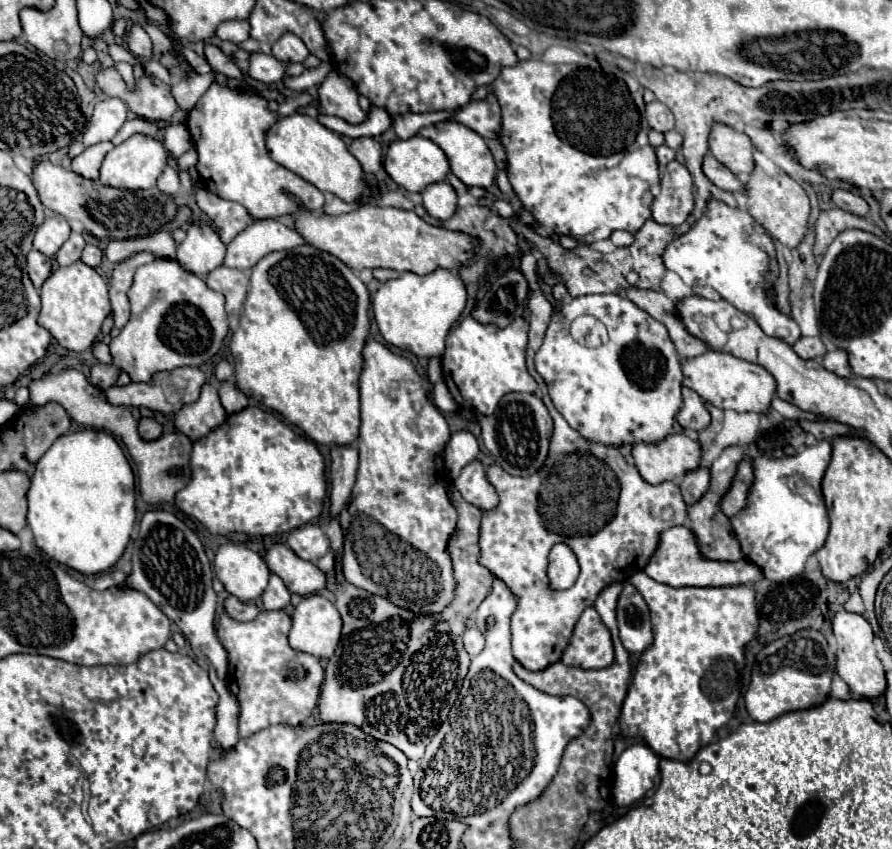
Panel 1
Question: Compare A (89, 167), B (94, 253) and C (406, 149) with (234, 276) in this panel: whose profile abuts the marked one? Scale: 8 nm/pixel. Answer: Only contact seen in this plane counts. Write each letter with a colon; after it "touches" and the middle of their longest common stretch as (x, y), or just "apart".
A: apart
B: apart
C: apart

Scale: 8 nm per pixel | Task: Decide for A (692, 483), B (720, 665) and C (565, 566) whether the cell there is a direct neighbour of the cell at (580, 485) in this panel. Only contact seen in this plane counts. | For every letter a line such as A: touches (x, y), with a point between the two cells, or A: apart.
A: touches (682, 495)
B: touches (633, 573)
C: touches (547, 565)

